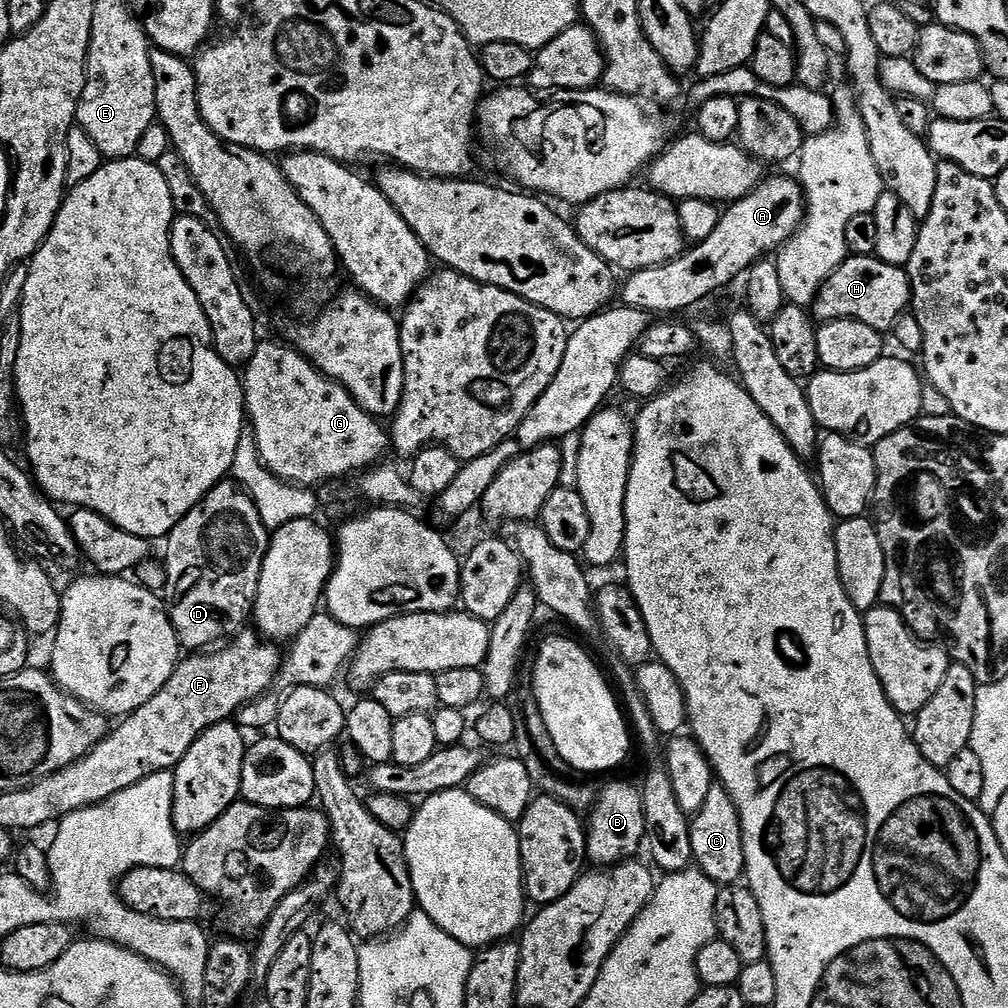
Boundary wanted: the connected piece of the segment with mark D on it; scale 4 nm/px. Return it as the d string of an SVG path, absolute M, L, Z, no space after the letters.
M235 482L215 484L204 495L204 500L198 502L198 506L194 506L194 510L190 510L190 514L186 514L182 522L178 522L178 526L174 526L174 530L166 538L166 545L168 544L166 607L176 637L180 639L181 649L211 649L235 637L247 625L244 623L249 623L253 615L253 604L258 594L259 576L262 574L269 539L270 530L262 522L258 508L254 506L248 493Z

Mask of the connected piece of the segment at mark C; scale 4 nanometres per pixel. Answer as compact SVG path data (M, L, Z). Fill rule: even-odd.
M718 782L713 783L712 789L706 794L706 802L702 802L702 810L698 810L690 820L690 846L692 847L692 859L695 867L706 878L713 880L718 886L737 883L745 875L744 871L744 839L742 838L742 826L740 815L730 798L730 794Z

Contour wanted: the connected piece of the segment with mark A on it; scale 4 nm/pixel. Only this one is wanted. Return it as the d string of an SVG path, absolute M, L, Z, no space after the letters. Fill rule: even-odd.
M772 176L769 180L768 177L761 179L760 185L750 194L746 194L746 198L733 200L721 211L718 226L714 226L714 234L710 234L710 238L706 238L700 244L692 244L680 253L677 260L631 273L627 277L628 281L625 284L623 281L622 284L623 307L642 310L649 314L655 314L655 312L676 314L672 312L684 312L687 308L694 307L699 300L704 300L707 296L714 295L719 288L726 287L735 276L743 277L757 260L765 259L769 254L779 250L800 229L804 222L805 207L804 189L801 188L799 179L792 177L791 180L788 176Z

